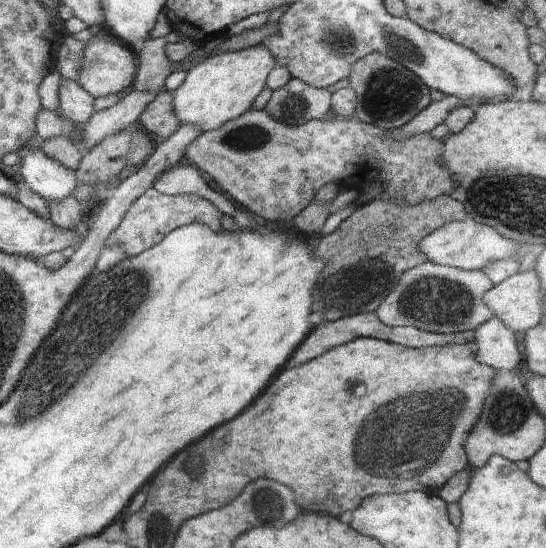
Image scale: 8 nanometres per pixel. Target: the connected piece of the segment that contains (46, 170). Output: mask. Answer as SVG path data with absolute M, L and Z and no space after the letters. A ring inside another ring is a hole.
M35 134L22 149L18 150L21 156L19 164L22 165L22 177L30 191L46 199L49 204L60 202L68 198L76 188L75 171L46 157L43 152L43 144L44 140ZM32 142L36 148L27 150Z

